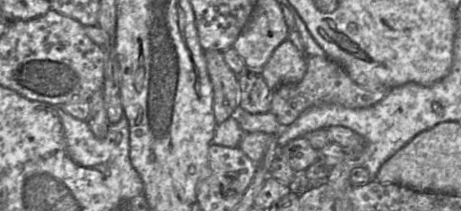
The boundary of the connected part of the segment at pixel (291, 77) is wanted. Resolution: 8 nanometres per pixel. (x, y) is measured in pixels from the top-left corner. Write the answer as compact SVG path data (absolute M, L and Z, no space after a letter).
M285 40L273 52L262 75L267 86L274 91L281 85L300 82L306 70L305 50L301 52L292 42Z

